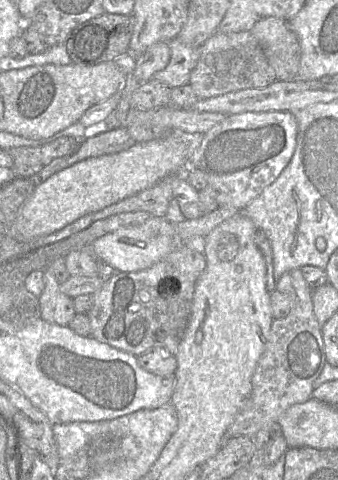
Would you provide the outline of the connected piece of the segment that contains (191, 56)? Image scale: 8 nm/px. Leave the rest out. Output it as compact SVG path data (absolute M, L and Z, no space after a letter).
M178 38L169 41L169 47L168 65L155 73L152 79L174 89L189 83L191 72L199 60L200 48L187 46Z

